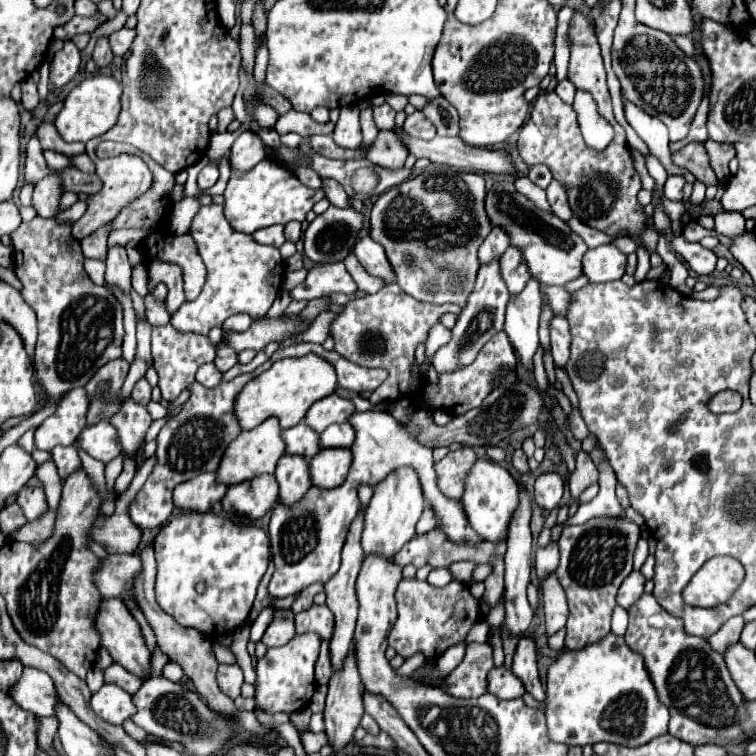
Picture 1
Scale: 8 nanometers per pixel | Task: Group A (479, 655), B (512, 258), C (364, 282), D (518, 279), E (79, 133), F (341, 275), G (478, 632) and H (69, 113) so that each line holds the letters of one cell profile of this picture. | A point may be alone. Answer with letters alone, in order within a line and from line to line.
A
B D
C
E H
F
G

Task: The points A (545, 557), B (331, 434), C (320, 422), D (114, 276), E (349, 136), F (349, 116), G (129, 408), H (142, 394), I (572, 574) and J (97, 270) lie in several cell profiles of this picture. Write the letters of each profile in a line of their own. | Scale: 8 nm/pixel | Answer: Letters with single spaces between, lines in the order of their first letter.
A
B
C
D
E F
G
H
I
J

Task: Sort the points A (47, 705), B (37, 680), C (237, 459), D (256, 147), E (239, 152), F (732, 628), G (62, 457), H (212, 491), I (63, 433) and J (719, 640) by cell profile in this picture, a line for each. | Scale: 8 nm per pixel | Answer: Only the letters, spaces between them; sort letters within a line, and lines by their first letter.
A B
C
D E
F J
G
H
I

